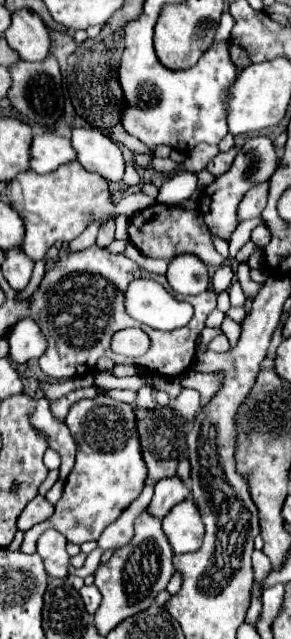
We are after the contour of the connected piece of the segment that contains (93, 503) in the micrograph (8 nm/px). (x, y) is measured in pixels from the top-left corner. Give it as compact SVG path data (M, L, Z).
M105 396L79 400L69 408L67 426L77 442L75 466L65 480L65 490L61 500L55 504L55 514L25 532L21 546L25 554L35 552L37 538L49 528L61 530L63 536L73 544L97 540L103 528L119 518L119 514L141 496L147 480L147 468L139 452L139 438L131 404L115 402Z

